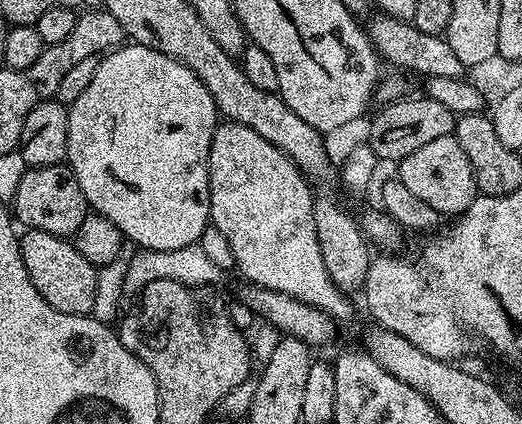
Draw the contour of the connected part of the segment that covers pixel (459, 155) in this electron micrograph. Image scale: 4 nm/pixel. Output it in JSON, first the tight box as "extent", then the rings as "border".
{"extent":[397,135,477,215],"border":[[[454,135],[432,139],[425,143],[425,147],[417,147],[413,155],[409,155],[404,161],[398,162],[397,180],[405,183],[421,203],[429,203],[433,211],[441,215],[458,215],[475,202],[477,190],[475,188],[475,176],[473,175],[473,163],[469,163],[469,155],[461,151],[461,143],[457,143]]]}

